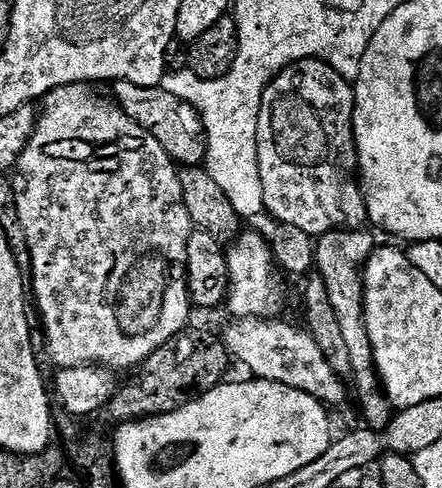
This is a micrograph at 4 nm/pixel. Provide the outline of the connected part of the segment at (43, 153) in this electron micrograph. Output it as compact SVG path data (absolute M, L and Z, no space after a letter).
M79 84L76 86L60 86L46 95L45 105L58 106L54 115L46 114L41 122L39 120L35 138L20 160L20 171L22 178L26 181L26 187L21 187L18 197L19 218L22 221L24 239L30 245L30 266L34 269L34 282L32 278L32 294L38 297L38 310L46 321L46 334L54 338L58 330L66 341L66 346L58 346L54 350L54 358L62 368L72 366L104 366L115 372L126 370L129 366L141 367L149 359L151 354L157 352L162 346L174 341L179 334L187 329L186 321L190 318L192 311L192 299L190 297L190 272L189 254L186 251L190 235L196 227L190 218L188 204L184 200L182 185L178 179L180 170L176 165L166 147L152 136L149 130L139 129L138 138L130 134L126 142L130 146L114 146L111 150L100 150L94 142L82 142L78 146L78 130L118 130L122 125L127 125L128 119L117 105L112 104L109 97L101 98L95 87L90 84Z

